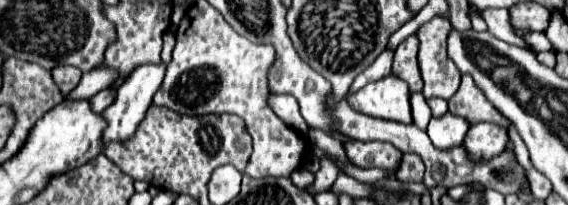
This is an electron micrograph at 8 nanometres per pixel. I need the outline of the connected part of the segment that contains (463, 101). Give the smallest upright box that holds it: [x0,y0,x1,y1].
[449,74,511,128]

